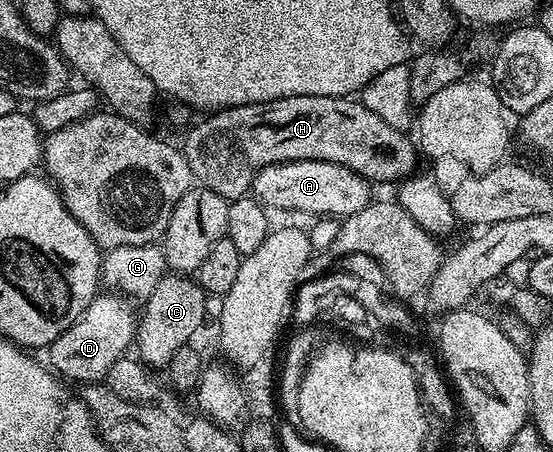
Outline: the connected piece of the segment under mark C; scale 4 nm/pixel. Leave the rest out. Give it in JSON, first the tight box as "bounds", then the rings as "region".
{"bounds":[138,273,204,368],"region":[[[168,273],[162,281],[158,281],[158,289],[154,289],[146,301],[148,312],[142,315],[138,323],[138,355],[149,368],[167,368],[178,349],[193,342],[192,334],[204,323],[204,299],[204,288],[187,274]]]}

